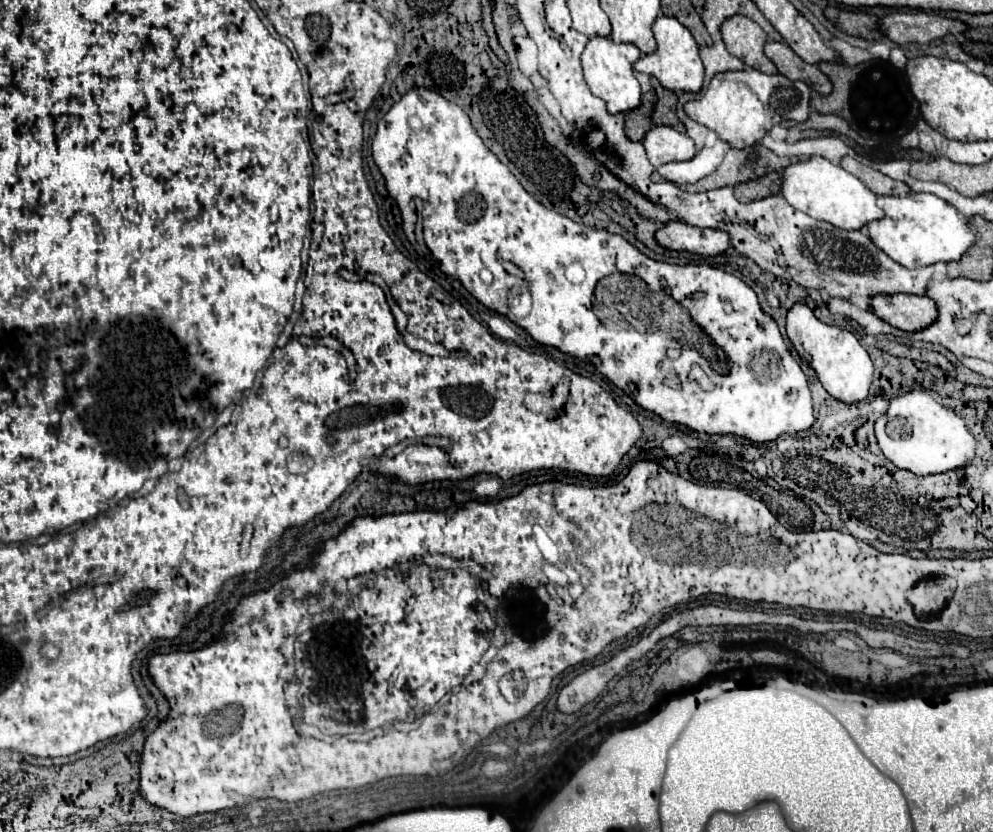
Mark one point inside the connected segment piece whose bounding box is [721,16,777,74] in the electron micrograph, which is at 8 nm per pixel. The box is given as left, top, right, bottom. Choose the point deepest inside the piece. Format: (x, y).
(744, 38)

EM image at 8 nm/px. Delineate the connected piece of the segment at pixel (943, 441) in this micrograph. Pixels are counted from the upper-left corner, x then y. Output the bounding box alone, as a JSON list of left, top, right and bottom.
[875,392,975,474]

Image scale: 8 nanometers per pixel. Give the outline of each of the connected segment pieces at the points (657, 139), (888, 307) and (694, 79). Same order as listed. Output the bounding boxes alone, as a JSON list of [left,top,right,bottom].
[[643,126,695,166],[869,294,939,332],[635,16,703,92]]

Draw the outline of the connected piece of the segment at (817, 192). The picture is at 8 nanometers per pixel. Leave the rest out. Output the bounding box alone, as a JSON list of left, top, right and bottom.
[781,156,883,230]

